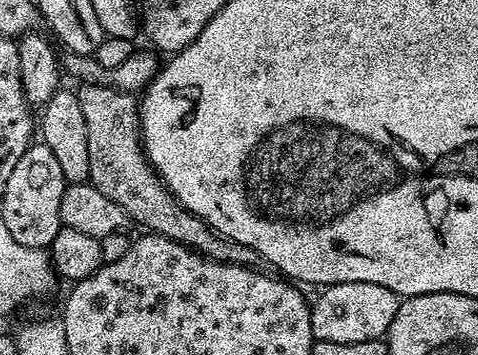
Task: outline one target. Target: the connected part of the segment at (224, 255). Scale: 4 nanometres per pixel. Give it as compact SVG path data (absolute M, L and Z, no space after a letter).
M82 84L76 90L80 109L88 124L88 164L90 165L90 185L95 186L108 200L124 208L127 219L140 225L152 234L163 234L176 244L184 244L189 250L203 254L214 262L227 262L237 266L259 265L258 254L244 244L234 242L223 234L218 234L200 216L188 212L172 196L170 189L162 183L162 177L146 159L142 146L142 123L140 102L135 95L126 94L111 86Z

